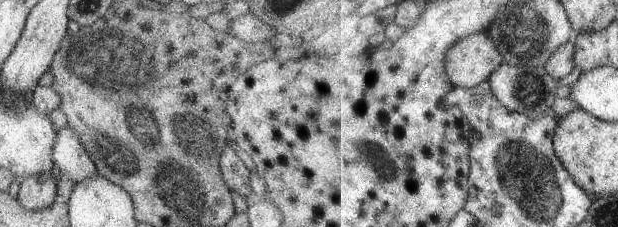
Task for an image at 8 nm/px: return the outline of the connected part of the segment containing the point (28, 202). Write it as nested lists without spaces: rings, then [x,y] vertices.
[[[51,174],[26,176],[20,181],[17,200],[22,208],[38,210],[48,208],[54,200],[56,181]]]

